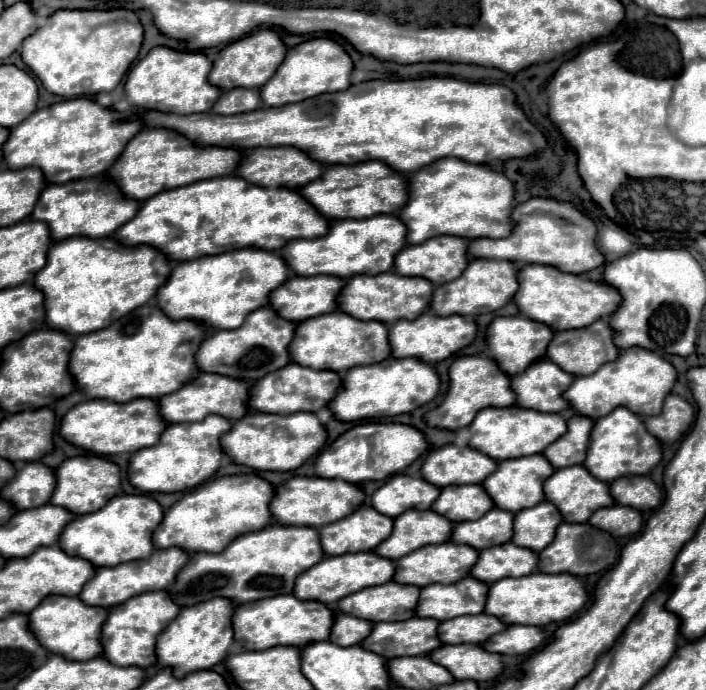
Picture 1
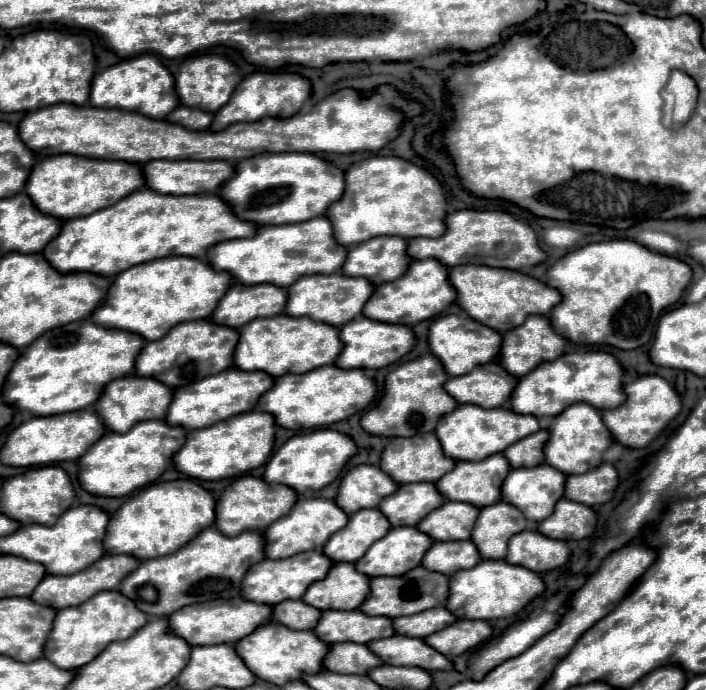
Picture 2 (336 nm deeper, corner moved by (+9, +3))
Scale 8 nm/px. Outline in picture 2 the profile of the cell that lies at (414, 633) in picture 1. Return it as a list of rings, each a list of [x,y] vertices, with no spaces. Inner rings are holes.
[[[325,610],[313,632],[327,644],[339,642],[369,644],[369,640],[381,640],[395,634],[391,618],[367,616],[361,610],[351,612]]]

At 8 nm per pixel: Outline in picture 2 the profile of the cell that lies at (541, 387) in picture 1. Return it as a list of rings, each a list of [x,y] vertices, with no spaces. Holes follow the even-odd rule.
[[[489,362],[477,366],[469,374],[449,378],[445,390],[459,402],[459,404],[477,404],[481,408],[497,408],[509,402],[509,392],[513,392],[513,384],[519,378],[501,374],[505,368],[497,362]]]

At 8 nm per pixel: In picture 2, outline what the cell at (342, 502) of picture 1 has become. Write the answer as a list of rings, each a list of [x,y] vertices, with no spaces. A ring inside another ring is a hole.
[[[241,476],[233,480],[223,496],[217,500],[217,528],[225,536],[237,536],[245,530],[259,530],[269,528],[273,520],[279,520],[293,508],[293,500],[297,500],[297,492],[293,488],[285,488],[285,484],[265,484],[265,480],[255,478],[255,476]]]

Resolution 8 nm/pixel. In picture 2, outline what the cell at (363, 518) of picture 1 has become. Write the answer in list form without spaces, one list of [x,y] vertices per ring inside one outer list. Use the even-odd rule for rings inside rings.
[[[299,498],[297,504],[293,506],[293,510],[273,522],[267,532],[265,532],[265,554],[267,558],[289,558],[307,550],[321,550],[321,544],[325,544],[325,540],[329,540],[329,536],[333,536],[333,532],[337,532],[337,528],[345,528],[345,520],[349,520],[349,516],[345,512],[341,512],[341,508],[337,508],[337,504],[333,504],[333,500],[325,500],[325,498]]]

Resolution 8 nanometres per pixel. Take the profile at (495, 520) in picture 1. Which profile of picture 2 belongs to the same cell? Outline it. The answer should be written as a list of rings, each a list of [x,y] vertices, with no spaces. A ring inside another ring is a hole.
[[[449,500],[441,508],[425,516],[417,524],[417,528],[429,534],[435,542],[469,540],[475,528],[477,516],[479,516],[479,508],[473,508],[473,504],[457,504]]]

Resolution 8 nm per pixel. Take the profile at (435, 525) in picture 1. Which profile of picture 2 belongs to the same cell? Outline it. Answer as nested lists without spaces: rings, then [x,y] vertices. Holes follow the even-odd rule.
[[[379,508],[361,510],[349,516],[349,522],[343,530],[335,532],[329,542],[323,546],[323,552],[333,562],[351,562],[373,544],[373,540],[381,540],[385,532],[389,532],[391,524],[385,520],[385,514]]]

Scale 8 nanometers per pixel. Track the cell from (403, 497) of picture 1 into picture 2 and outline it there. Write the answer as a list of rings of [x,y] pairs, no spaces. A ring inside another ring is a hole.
[[[363,464],[345,474],[335,502],[347,514],[353,514],[361,508],[377,508],[377,504],[381,504],[385,496],[397,492],[397,488],[399,484],[389,480],[379,466]]]

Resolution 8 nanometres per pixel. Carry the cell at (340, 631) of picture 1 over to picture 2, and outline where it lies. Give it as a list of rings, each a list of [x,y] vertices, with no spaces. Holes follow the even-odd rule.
[[[285,600],[273,608],[275,622],[291,630],[313,630],[313,624],[321,620],[321,610],[305,604],[303,600]]]

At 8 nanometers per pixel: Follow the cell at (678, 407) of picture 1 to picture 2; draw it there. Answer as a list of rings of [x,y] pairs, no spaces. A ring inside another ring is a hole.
[[[643,376],[635,382],[629,382],[625,384],[625,394],[627,402],[623,406],[615,410],[605,410],[601,416],[605,420],[605,426],[611,430],[613,438],[629,448],[647,448],[681,412],[679,394],[661,376]]]

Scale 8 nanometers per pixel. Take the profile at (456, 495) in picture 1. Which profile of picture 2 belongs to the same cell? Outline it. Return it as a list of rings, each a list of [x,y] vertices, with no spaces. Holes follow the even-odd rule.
[[[417,482],[403,484],[379,504],[379,510],[389,518],[391,526],[417,526],[421,516],[427,516],[443,502],[445,498],[433,488],[433,482]]]

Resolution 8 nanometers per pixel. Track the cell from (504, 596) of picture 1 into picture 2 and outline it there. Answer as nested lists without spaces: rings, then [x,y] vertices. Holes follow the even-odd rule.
[[[481,560],[471,570],[455,572],[449,586],[451,596],[447,600],[447,610],[451,610],[457,618],[467,620],[497,620],[517,616],[531,600],[545,592],[545,582],[537,572],[517,568],[505,560]]]

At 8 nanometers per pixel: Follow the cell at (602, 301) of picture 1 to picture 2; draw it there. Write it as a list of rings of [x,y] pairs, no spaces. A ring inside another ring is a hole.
[[[461,264],[449,270],[449,280],[459,294],[457,304],[467,310],[473,320],[497,332],[507,332],[509,328],[523,324],[523,320],[531,314],[549,314],[549,308],[561,300],[561,292],[553,292],[553,288],[549,288],[545,282],[505,268]]]

